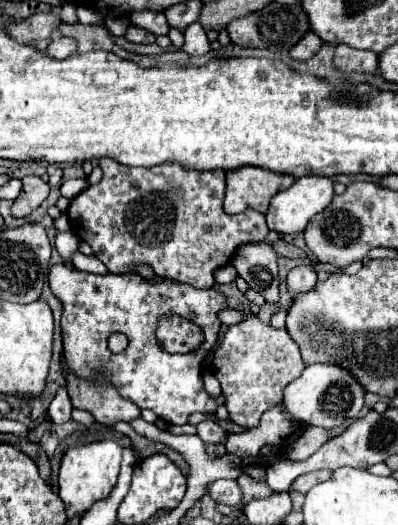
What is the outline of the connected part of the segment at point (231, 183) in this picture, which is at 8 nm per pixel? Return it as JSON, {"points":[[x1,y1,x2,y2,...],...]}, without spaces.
{"points":[[252,166,226,172,226,194,224,212,240,214,246,208,254,208,262,214,268,212,270,200,290,188,294,182,288,174,274,174,270,170,258,170]]}

